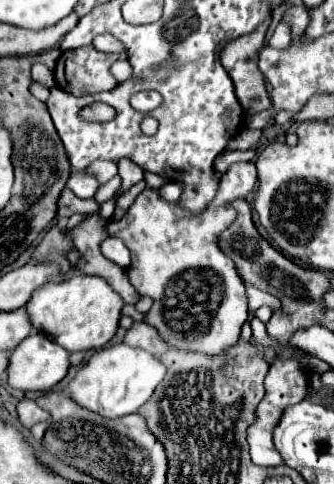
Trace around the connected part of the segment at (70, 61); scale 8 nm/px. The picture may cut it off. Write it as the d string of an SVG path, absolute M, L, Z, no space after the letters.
M92 45L64 51L54 67L56 85L72 95L110 91L118 85L110 73L110 65L118 57L118 53L100 53Z

